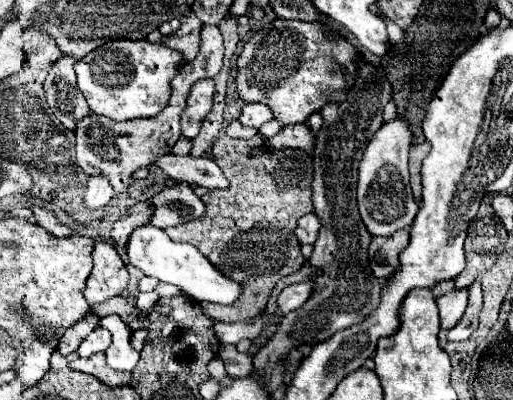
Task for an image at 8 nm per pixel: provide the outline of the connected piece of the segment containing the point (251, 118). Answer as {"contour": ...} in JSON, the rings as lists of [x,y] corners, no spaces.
{"contour":[[[245,104],[241,110],[241,116],[239,116],[239,122],[249,128],[261,128],[269,120],[273,120],[271,110],[263,104]]]}

